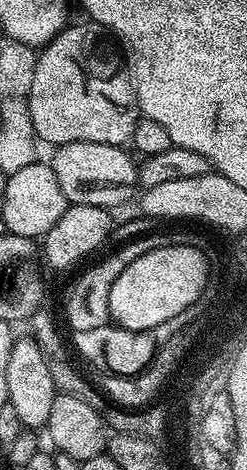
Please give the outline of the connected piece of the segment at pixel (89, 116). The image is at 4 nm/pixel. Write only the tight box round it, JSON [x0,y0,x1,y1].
[28,21,140,147]

